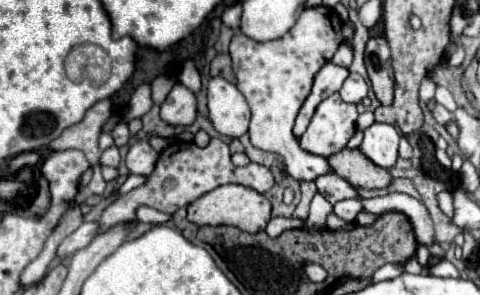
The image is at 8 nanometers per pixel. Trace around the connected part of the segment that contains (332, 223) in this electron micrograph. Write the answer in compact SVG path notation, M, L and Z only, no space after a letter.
M333 213L328 215L326 225L328 228L332 230L340 230L340 232L342 232L342 230L350 230L350 228L354 228L354 222L344 221Z

